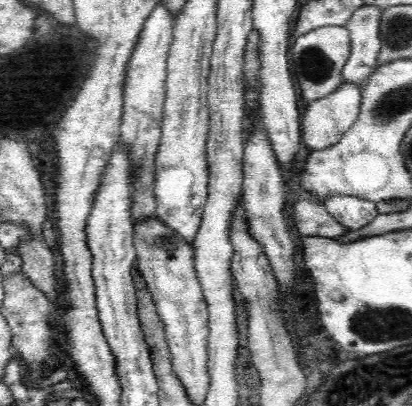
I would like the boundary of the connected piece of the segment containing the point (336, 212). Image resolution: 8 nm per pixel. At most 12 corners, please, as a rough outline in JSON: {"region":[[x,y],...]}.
{"region":[[333,196],[324,207],[351,231],[378,215],[376,204],[359,196]]}

